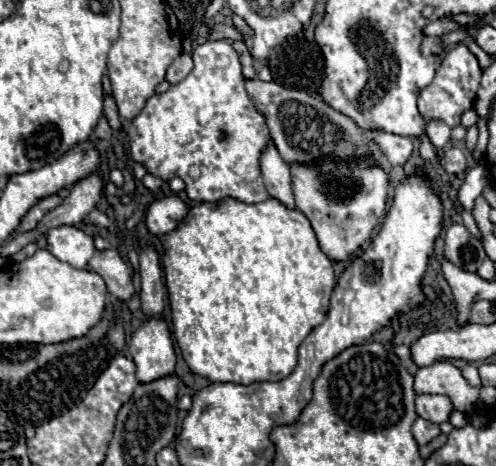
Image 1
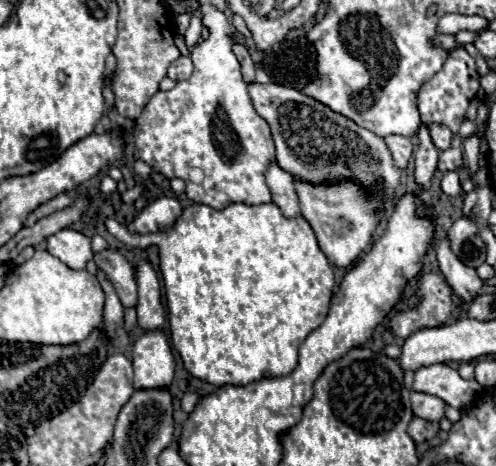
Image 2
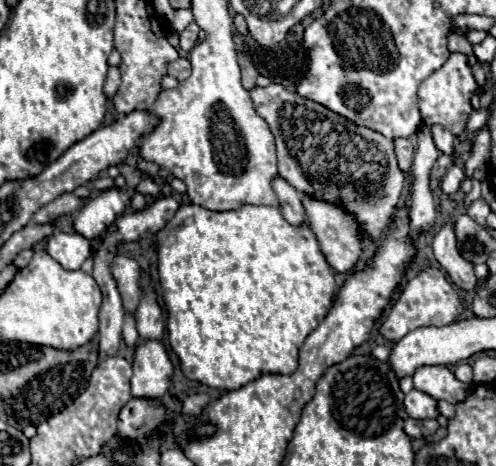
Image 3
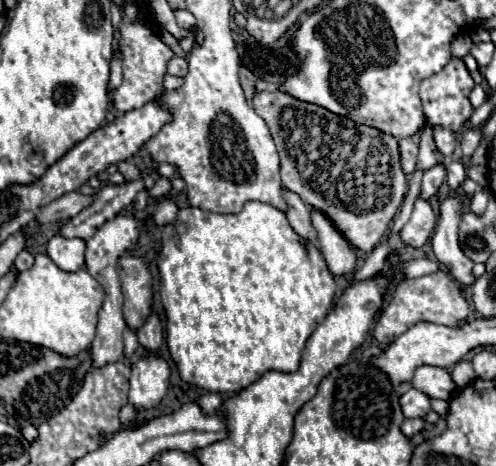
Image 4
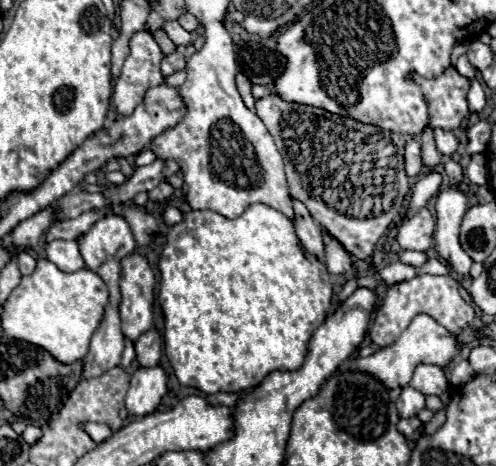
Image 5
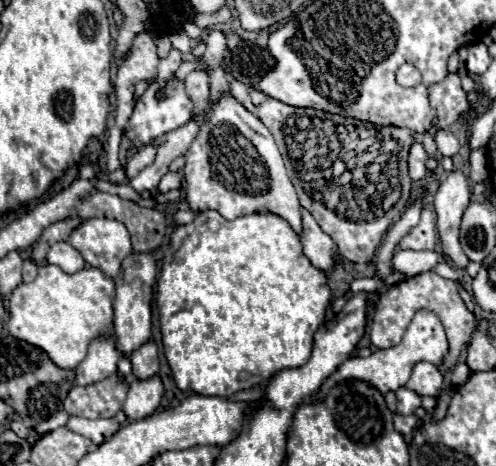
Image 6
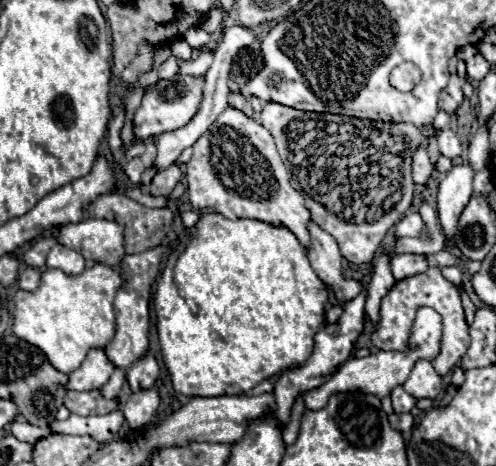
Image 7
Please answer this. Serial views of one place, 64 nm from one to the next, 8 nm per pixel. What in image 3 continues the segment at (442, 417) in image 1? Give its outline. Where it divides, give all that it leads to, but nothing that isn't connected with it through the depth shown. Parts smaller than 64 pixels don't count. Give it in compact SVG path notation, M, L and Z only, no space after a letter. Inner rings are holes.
M410 390L404 398L404 406L410 418L436 418L438 410L436 410L436 400L420 390Z

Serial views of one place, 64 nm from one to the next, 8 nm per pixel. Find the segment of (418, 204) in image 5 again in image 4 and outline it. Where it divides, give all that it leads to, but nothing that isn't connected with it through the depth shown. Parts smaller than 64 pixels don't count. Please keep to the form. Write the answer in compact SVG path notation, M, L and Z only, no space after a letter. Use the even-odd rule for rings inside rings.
M438 164L438 166L434 166L434 168L430 168L430 170L424 172L420 189L420 196L422 196L424 200L428 200L437 194L442 184L442 180L444 180L444 172L442 172L442 168L444 168L444 166Z

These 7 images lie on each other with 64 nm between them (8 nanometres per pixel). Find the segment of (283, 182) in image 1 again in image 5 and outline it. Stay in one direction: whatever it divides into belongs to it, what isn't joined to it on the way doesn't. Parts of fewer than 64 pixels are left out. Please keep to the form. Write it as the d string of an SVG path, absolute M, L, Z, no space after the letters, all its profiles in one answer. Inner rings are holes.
M294 200L294 212L296 212L294 228L296 228L296 234L298 234L304 250L308 254L316 256L320 262L324 262L324 258L326 258L324 230L320 228L320 224L316 224L316 220L312 220L308 208L304 208L304 204L300 204L298 200Z

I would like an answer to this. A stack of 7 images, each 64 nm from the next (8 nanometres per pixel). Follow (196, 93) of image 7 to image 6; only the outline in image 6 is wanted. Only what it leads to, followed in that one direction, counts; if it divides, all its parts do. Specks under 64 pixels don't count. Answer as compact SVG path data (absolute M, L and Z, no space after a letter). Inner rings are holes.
M172 78L172 80L156 80L152 82L146 92L142 94L142 98L138 100L128 126L126 126L126 134L132 140L134 148L142 148L146 144L150 144L152 140L160 138L162 134L176 130L180 126L184 126L190 118L192 118L192 98L186 92L186 84L184 80Z

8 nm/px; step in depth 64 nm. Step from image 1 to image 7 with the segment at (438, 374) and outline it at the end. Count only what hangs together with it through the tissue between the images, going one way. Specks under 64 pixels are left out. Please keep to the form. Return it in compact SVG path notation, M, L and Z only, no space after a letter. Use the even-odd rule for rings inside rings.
M418 360L402 386L414 398L438 398L442 390L442 378L436 374L428 360Z

